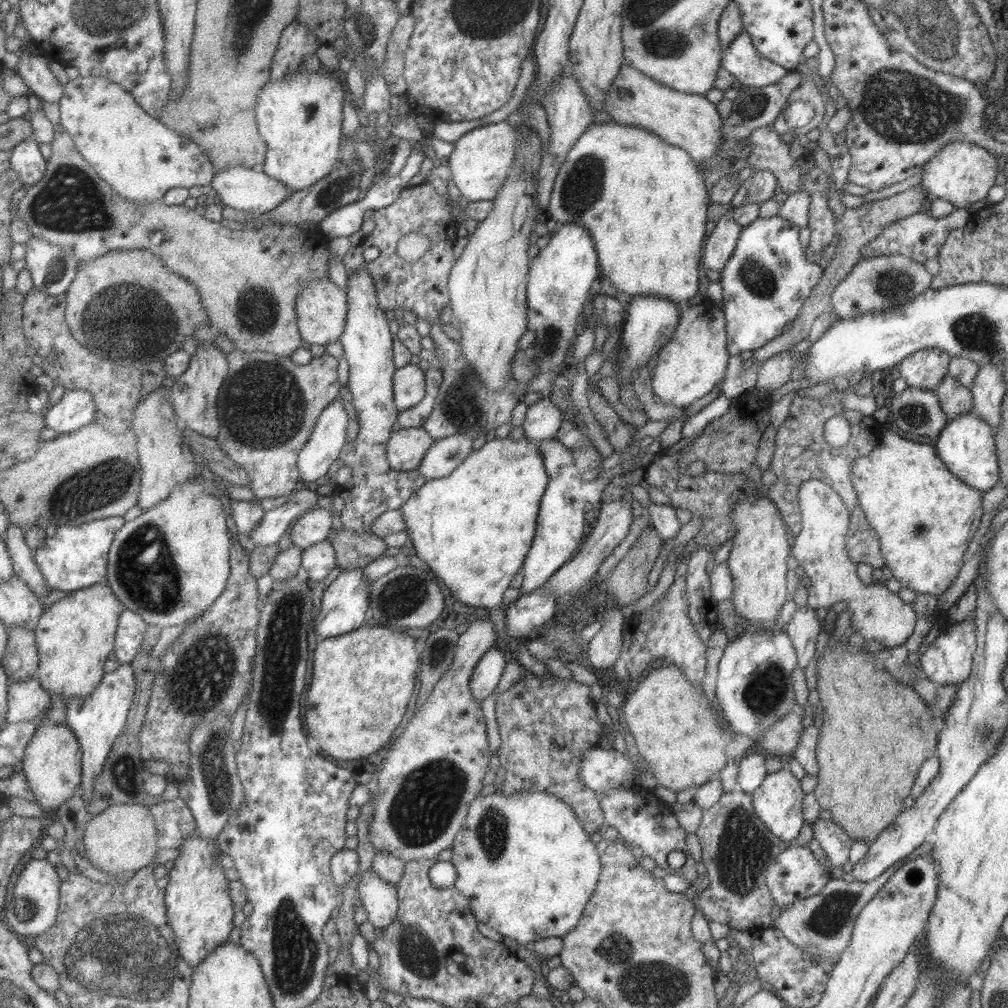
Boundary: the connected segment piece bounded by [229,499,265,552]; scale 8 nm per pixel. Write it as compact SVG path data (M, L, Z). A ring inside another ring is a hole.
M229 499L229 502L231 518L233 518L233 524L235 524L237 534L239 534L239 545L241 544L249 552L247 546L253 548L249 534L253 532L252 528L261 520L265 510L261 509L259 503L255 501Z

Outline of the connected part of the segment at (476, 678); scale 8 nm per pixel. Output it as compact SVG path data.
M499 645L493 646L476 662L475 668L469 678L471 696L477 701L482 701L496 688L501 678L505 664L503 653Z

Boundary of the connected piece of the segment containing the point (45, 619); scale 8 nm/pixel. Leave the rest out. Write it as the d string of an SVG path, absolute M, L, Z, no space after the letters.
M101 582L73 591L44 609L34 628L39 663L35 677L49 695L58 694L65 701L72 697L85 698L95 690L104 675L103 663L114 648L117 617L123 609L125 608L121 602L111 594L107 586L101 586Z

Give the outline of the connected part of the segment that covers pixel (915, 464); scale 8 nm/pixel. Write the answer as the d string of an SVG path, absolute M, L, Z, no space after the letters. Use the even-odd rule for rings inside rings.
M891 430L885 431L885 433L881 432L877 445L873 447L873 450L869 454L856 458L853 461L853 467L851 467L851 484L857 493L859 506L863 509L869 526L877 534L877 538L879 538L879 550L884 560L884 566L889 568L893 578L899 582L900 586L909 588L909 590L913 590L915 593L929 594L936 597L940 596L951 585L953 580L955 580L955 576L957 576L957 572L959 572L959 568L962 565L961 560L963 560L963 555L977 530L977 526L979 526L981 516L983 516L981 492L969 488L957 476L949 473L949 470L947 470L935 453L934 446L905 440L897 432L891 432Z

